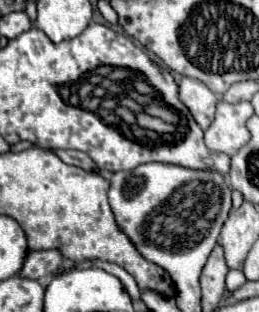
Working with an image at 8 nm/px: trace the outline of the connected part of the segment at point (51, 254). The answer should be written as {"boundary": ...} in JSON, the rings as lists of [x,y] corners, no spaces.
{"boundary":[[[59,250],[29,252],[29,256],[27,256],[27,260],[25,260],[19,276],[45,284],[45,280],[57,272],[61,260],[63,260],[63,256],[61,256]]]}

